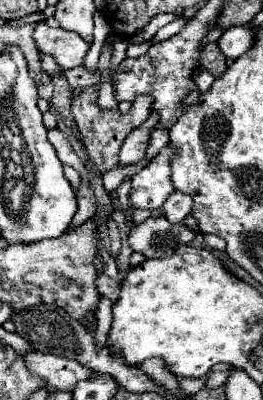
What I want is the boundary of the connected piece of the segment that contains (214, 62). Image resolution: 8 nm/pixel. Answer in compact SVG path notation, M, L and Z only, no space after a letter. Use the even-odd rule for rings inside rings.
M214 41L214 43L208 43L206 47L204 47L204 51L202 51L202 55L200 55L200 65L202 67L206 67L208 71L212 71L214 73L214 77L218 77L218 75L222 75L224 71L226 71L226 57L222 55L222 51L218 49L218 43Z

